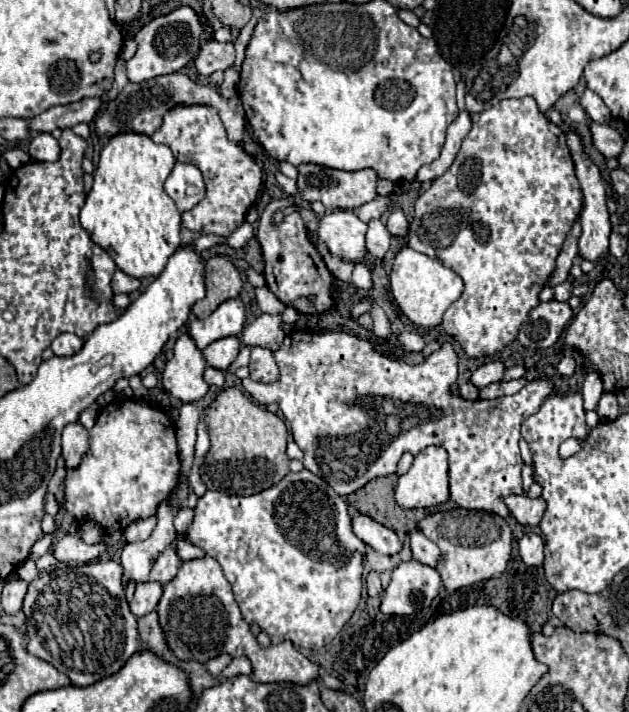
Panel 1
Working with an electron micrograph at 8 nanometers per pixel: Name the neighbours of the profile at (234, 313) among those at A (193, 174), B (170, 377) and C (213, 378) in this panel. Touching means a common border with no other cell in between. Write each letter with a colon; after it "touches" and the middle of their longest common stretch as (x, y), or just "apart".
A: apart
B: touches (193, 341)
C: apart

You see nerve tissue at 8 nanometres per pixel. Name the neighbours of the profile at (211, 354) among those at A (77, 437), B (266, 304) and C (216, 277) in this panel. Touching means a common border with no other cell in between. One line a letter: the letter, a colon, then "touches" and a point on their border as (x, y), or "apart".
A: apart
B: apart
C: apart

